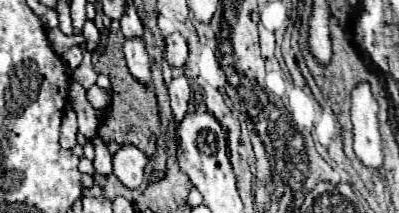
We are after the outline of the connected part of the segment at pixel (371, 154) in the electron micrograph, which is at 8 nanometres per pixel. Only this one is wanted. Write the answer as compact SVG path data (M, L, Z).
M358 83L352 89L352 125L354 151L370 169L382 167L382 139L378 133L378 103L372 95L370 83Z

